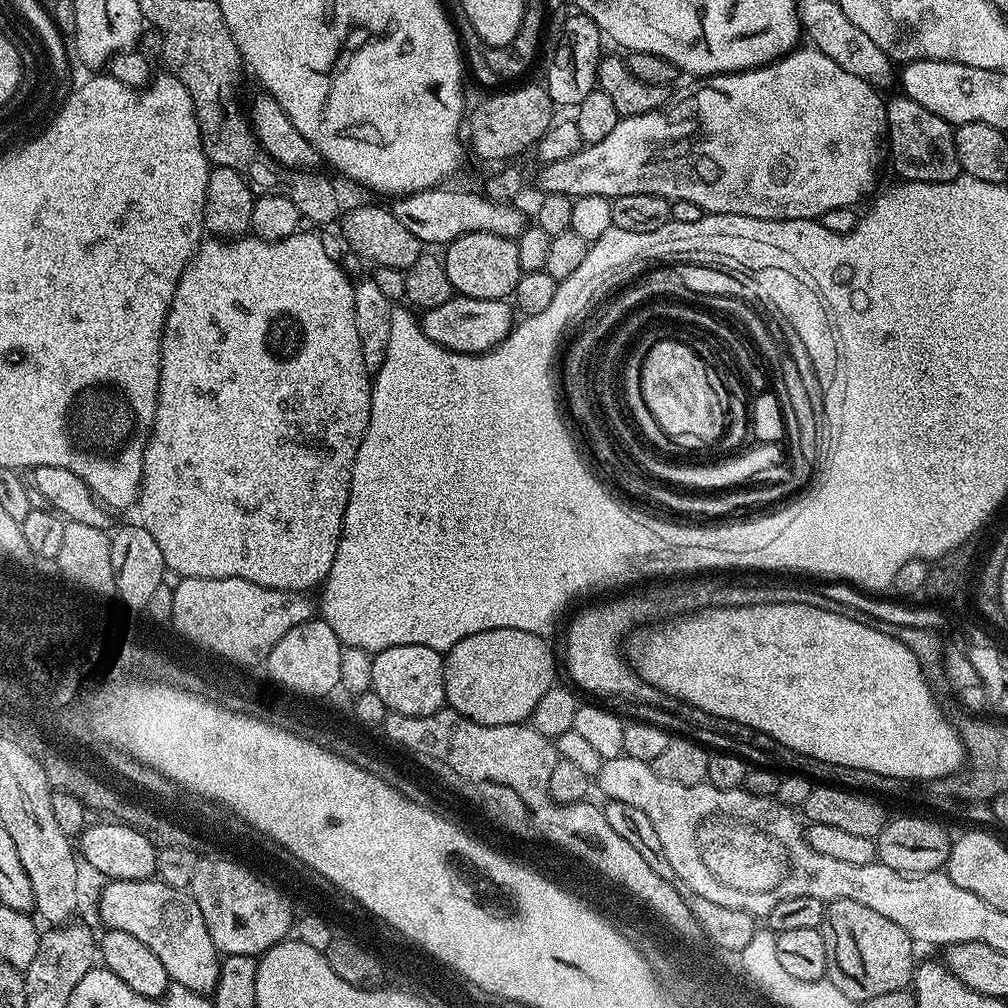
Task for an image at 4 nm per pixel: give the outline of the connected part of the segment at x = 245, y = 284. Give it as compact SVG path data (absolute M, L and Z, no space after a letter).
M298 230L290 238L281 240L260 240L251 234L243 238L208 238L196 250L196 255L186 266L178 286L174 290L174 298L170 302L168 317L164 323L164 337L160 347L160 381L158 382L158 402L156 417L152 427L152 435L144 445L144 477L140 483L139 523L150 530L154 542L158 542L158 550L162 550L164 567L169 573L177 572L177 577L197 576L198 578L242 578L246 582L254 582L258 586L266 586L274 590L307 593L308 588L323 585L330 574L330 566L334 562L334 554L338 550L340 535L344 529L344 515L350 494L350 482L354 470L354 458L358 458L358 446L362 446L362 438L366 434L366 426L370 422L370 406L372 405L372 382L366 362L362 362L362 342L358 338L358 329L354 327L354 284L348 281L340 264L328 253L328 248L312 232Z

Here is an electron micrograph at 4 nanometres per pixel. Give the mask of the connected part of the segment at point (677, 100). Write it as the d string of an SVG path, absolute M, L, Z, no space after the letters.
M800 46L791 52L787 52L785 56L781 56L779 60L775 60L772 64L765 64L763 68L751 68L745 72L723 72L720 76L706 76L695 81L693 88L685 90L681 96L673 95L667 104L664 104L658 110L654 110L650 114L642 114L641 116L626 116L619 122L618 126L614 126L613 132L602 138L602 142L594 142L581 148L578 154L574 154L570 158L563 160L553 160L543 165L544 169L540 172L540 189L541 193L553 192L554 194L566 194L573 198L578 196L589 196L590 194L598 194L599 196L607 196L615 198L617 196L625 196L626 194L658 194L665 196L669 202L676 200L683 200L687 202L694 202L695 205L700 206L704 214L711 214L717 212L718 214L738 214L746 218L762 218L763 220L819 220L822 214L826 214L826 210L838 210L839 208L851 208L859 205L859 200L863 198L864 191L872 184L872 179L880 172L880 163L885 163L886 160L886 133L888 131L888 115L884 109L886 100L885 97L880 97L881 94L875 87L864 80L862 77L856 77L850 74L849 71L842 70L837 62L828 58L826 54L822 54L816 47Z

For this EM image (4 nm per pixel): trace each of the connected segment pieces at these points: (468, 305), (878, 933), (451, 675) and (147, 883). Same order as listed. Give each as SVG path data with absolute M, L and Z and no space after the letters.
M454 294L442 306L423 309L419 317L420 329L430 342L451 352L461 352L471 356L483 356L497 348L510 335L514 327L514 308L508 300L487 300Z
M833 900L827 905L822 925L828 959L827 979L843 994L863 1002L878 994L903 992L913 983L918 960L912 957L914 941L890 918L882 918L870 906L853 900Z
M503 628L502 630L482 630L482 634L470 634L466 638L462 638L462 642L458 642L453 648L449 648L444 656L444 681L446 682L446 704L458 714L462 714L467 720L473 720L479 724L486 726L502 726L503 724L523 724L531 717L532 711L538 706L538 701L542 699L542 694L546 694L546 690L550 690L557 683L556 680L556 664L558 668L558 656L552 653L552 648L548 645L549 641L538 634L530 634L526 630L510 630Z
M159 878L108 880L100 892L99 912L105 929L126 930L126 934L150 946L166 966L171 983L186 986L186 990L215 993L222 956L210 938L210 930L206 930L206 918L202 918L191 891L176 889Z

